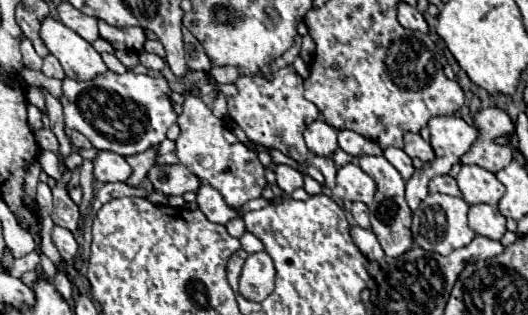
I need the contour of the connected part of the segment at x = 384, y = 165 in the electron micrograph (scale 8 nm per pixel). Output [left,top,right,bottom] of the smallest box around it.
[357,155,413,257]

